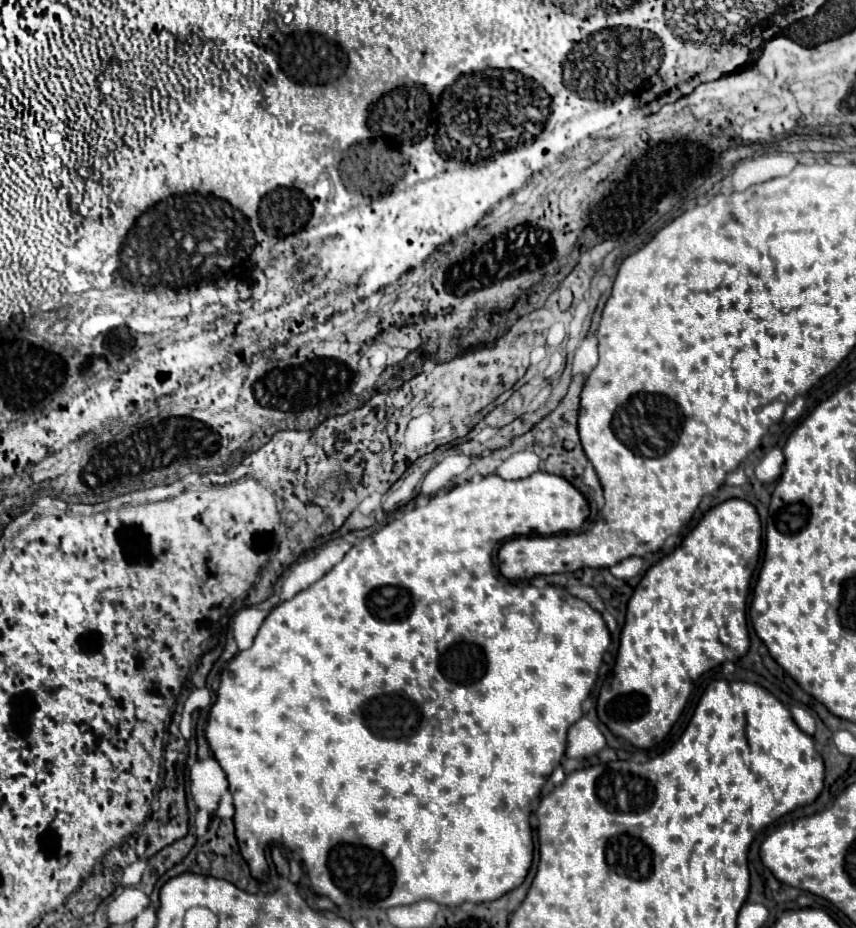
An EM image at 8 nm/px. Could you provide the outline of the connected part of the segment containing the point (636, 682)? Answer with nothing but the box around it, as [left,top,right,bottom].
[597,498,761,748]

